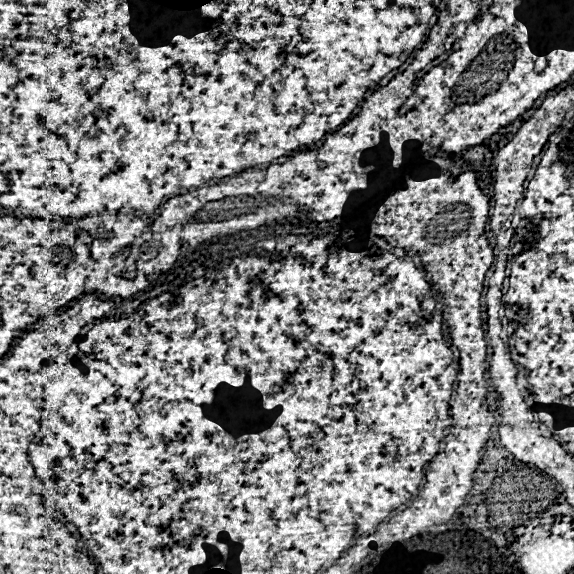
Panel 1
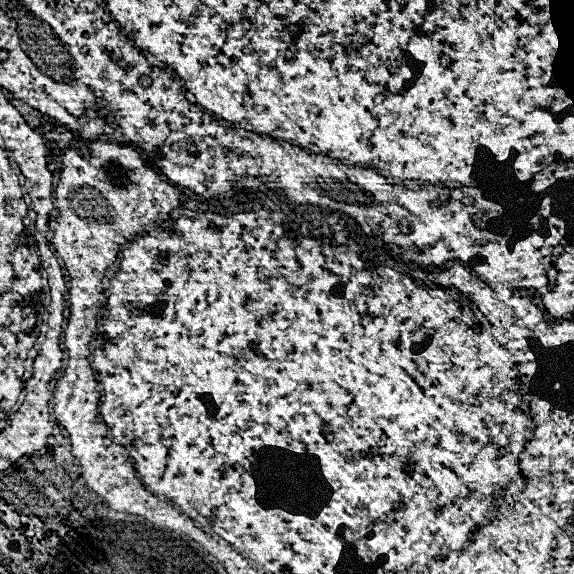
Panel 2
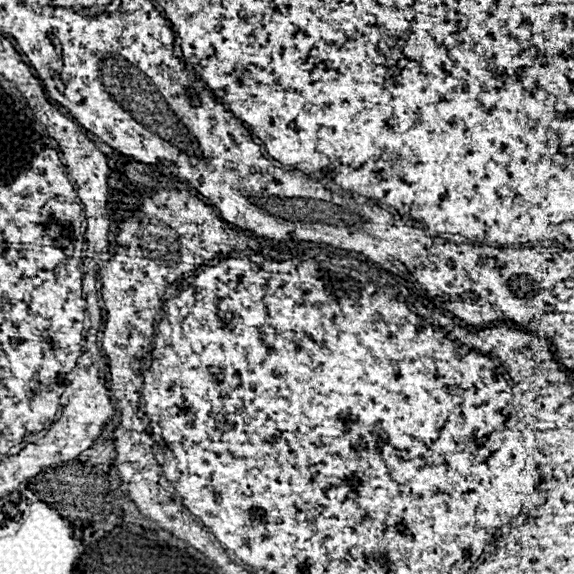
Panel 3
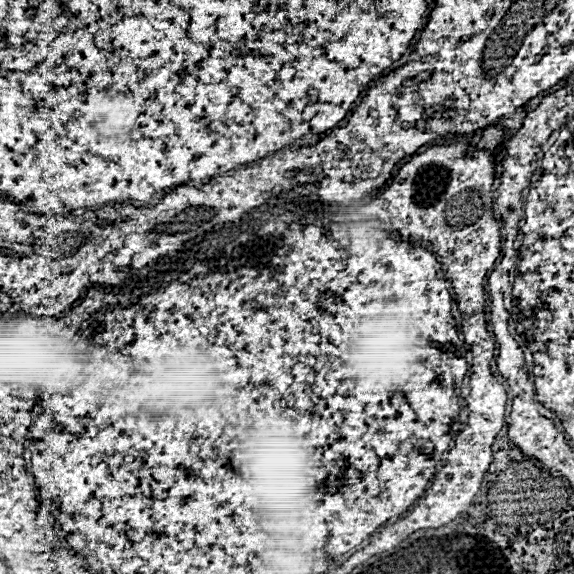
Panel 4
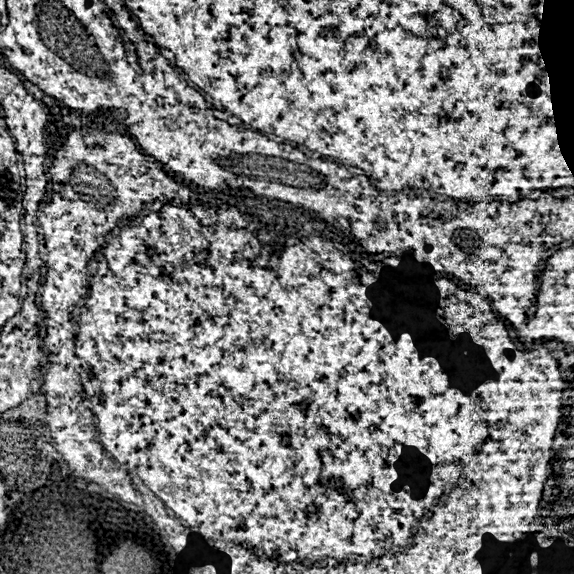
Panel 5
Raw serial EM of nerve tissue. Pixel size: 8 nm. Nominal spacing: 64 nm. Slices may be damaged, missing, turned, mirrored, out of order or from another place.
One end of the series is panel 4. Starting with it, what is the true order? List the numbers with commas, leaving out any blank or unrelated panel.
4, 2, 1, 5, 3

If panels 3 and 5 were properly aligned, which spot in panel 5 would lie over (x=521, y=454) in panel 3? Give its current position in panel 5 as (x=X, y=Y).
(x=460, y=411)

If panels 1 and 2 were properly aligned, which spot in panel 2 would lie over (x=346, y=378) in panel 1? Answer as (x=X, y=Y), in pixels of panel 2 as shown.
(x=209, y=362)

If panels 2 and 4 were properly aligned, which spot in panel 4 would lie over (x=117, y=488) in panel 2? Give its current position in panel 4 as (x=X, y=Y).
(x=444, y=500)

